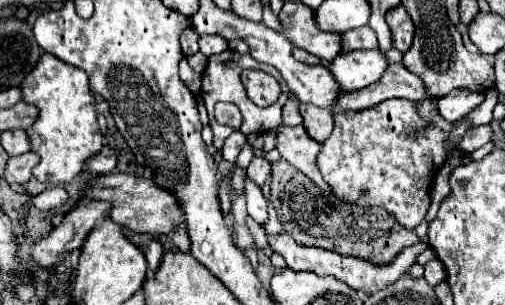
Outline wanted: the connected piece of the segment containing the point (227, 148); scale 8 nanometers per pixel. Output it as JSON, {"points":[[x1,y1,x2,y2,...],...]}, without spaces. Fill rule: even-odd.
{"points":[[235,131,233,135,229,135,229,139,225,141,225,145,223,145,223,149,221,149,223,159,235,163,235,161,237,161,237,155,241,153,241,149,243,149,243,145,245,145,245,141,247,141,245,135,241,135,239,131]]}

